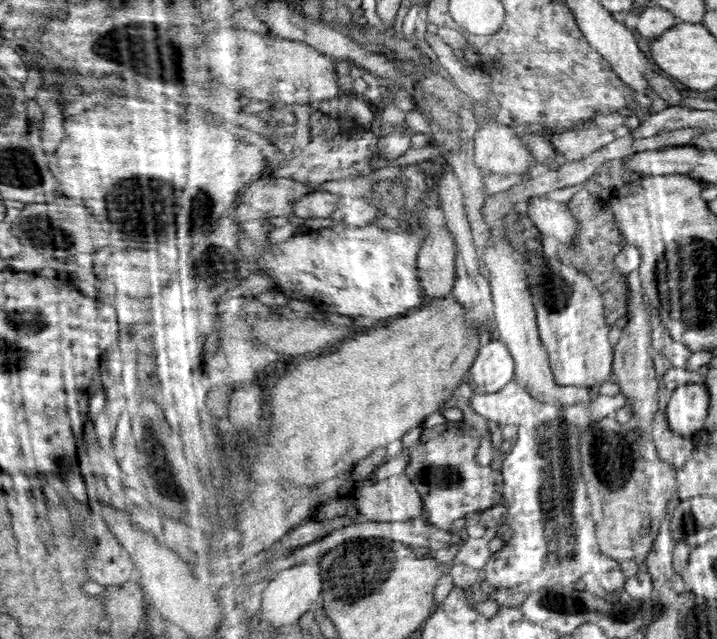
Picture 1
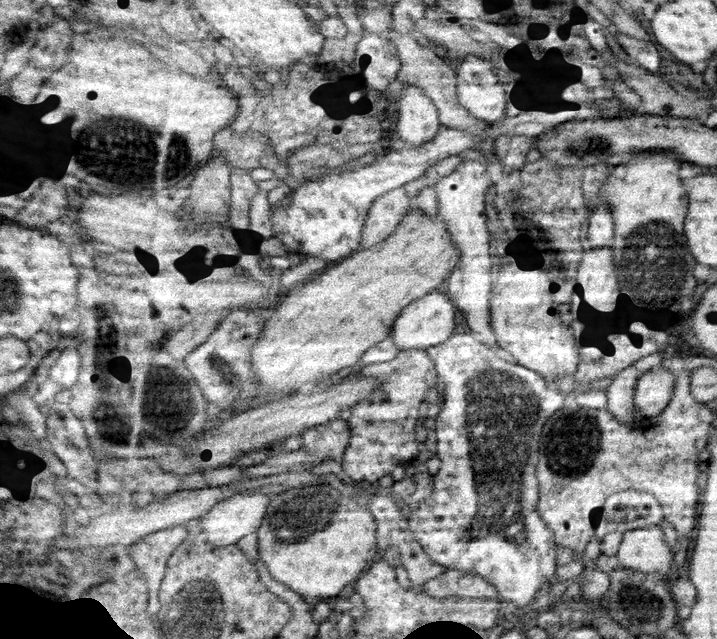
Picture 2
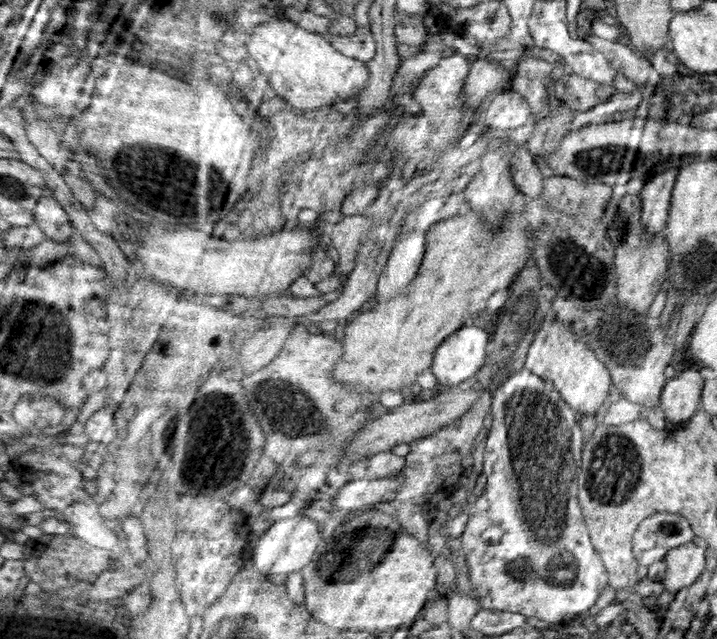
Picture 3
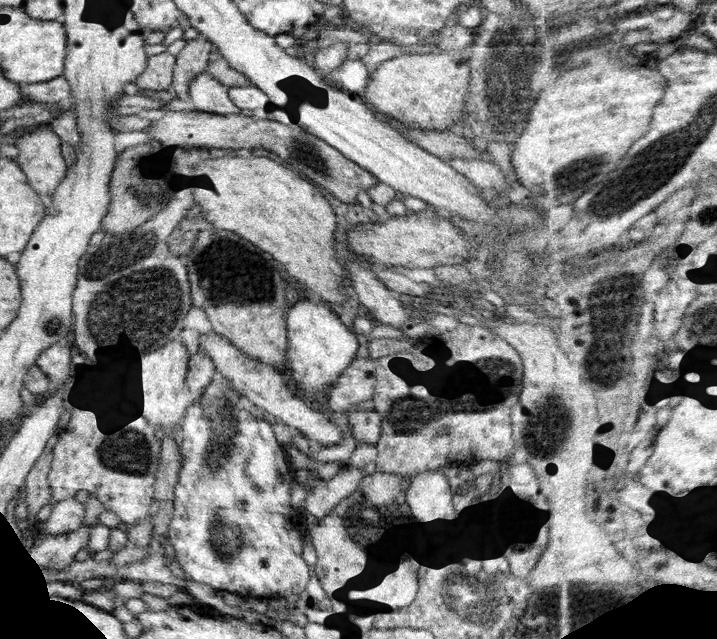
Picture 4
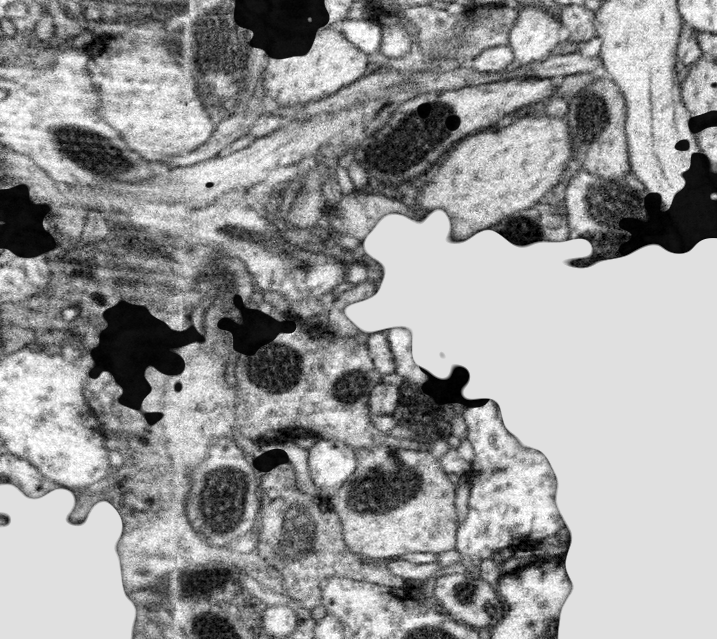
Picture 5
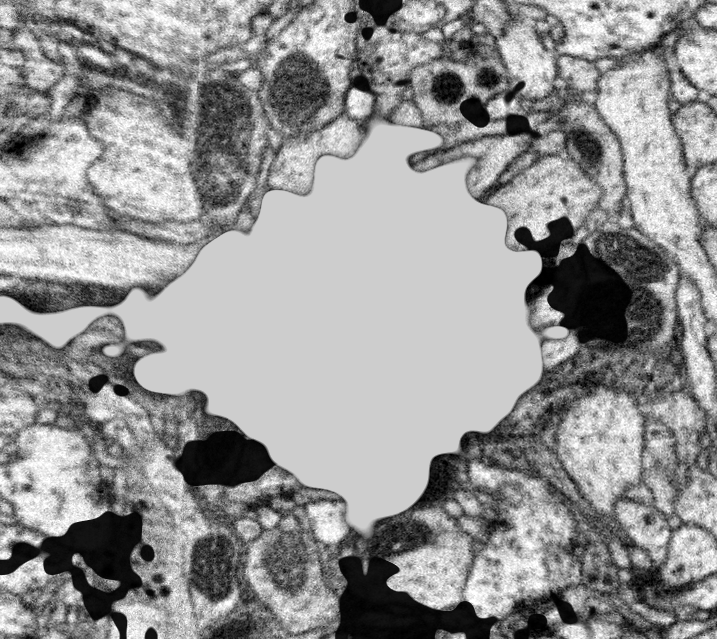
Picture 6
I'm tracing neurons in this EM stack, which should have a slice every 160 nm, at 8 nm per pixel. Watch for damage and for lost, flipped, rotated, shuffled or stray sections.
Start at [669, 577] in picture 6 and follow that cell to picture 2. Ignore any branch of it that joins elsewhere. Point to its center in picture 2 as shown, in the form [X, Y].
[645, 550]

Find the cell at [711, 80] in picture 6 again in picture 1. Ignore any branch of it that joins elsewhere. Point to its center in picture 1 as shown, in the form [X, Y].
[695, 57]

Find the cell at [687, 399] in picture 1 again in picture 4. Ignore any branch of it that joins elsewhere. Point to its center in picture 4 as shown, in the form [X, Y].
[53, 361]

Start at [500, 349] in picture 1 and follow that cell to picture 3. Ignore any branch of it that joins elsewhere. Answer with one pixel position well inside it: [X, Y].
[461, 358]

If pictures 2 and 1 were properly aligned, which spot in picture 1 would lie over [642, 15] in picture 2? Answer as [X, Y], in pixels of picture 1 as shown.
[645, 51]

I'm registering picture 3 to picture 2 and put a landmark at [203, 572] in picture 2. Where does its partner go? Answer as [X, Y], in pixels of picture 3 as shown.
[240, 615]

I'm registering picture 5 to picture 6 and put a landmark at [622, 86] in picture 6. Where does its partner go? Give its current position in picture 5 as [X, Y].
[622, 29]

